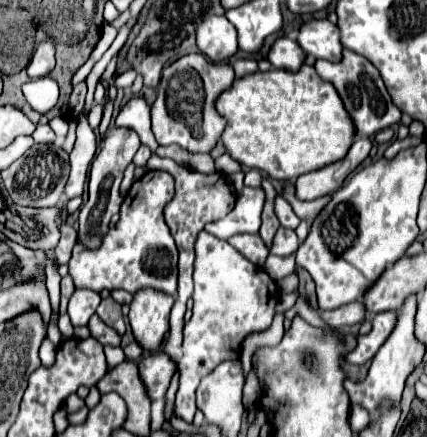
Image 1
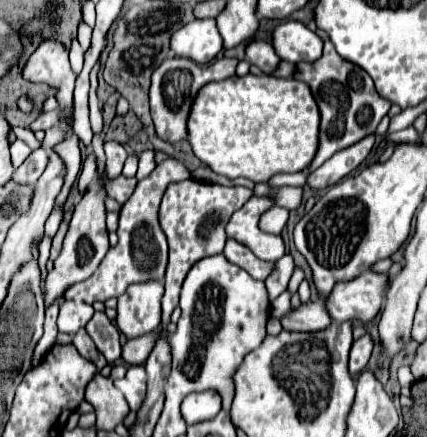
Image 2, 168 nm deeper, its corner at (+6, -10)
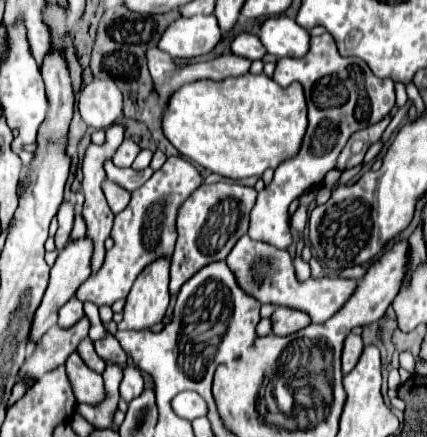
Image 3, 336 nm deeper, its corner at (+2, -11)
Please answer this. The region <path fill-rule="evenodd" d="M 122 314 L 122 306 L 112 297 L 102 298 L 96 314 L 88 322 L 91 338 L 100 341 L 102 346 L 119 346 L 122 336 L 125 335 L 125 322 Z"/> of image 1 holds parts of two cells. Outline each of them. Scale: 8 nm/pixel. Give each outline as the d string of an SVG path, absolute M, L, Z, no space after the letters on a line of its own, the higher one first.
M112 297L102 298L101 303L96 311L101 321L105 321L112 329L119 331L120 335L125 335L125 322L122 314L122 306L118 301L114 301Z
M95 314L91 318L91 321L88 322L87 326L90 328L89 330L92 334L91 338L100 341L100 344L102 344L102 346L120 345L120 341L122 341L122 336L120 335L119 331L116 331L116 329L112 329L112 327L108 326L105 321L101 321L100 317L98 317L98 314Z

